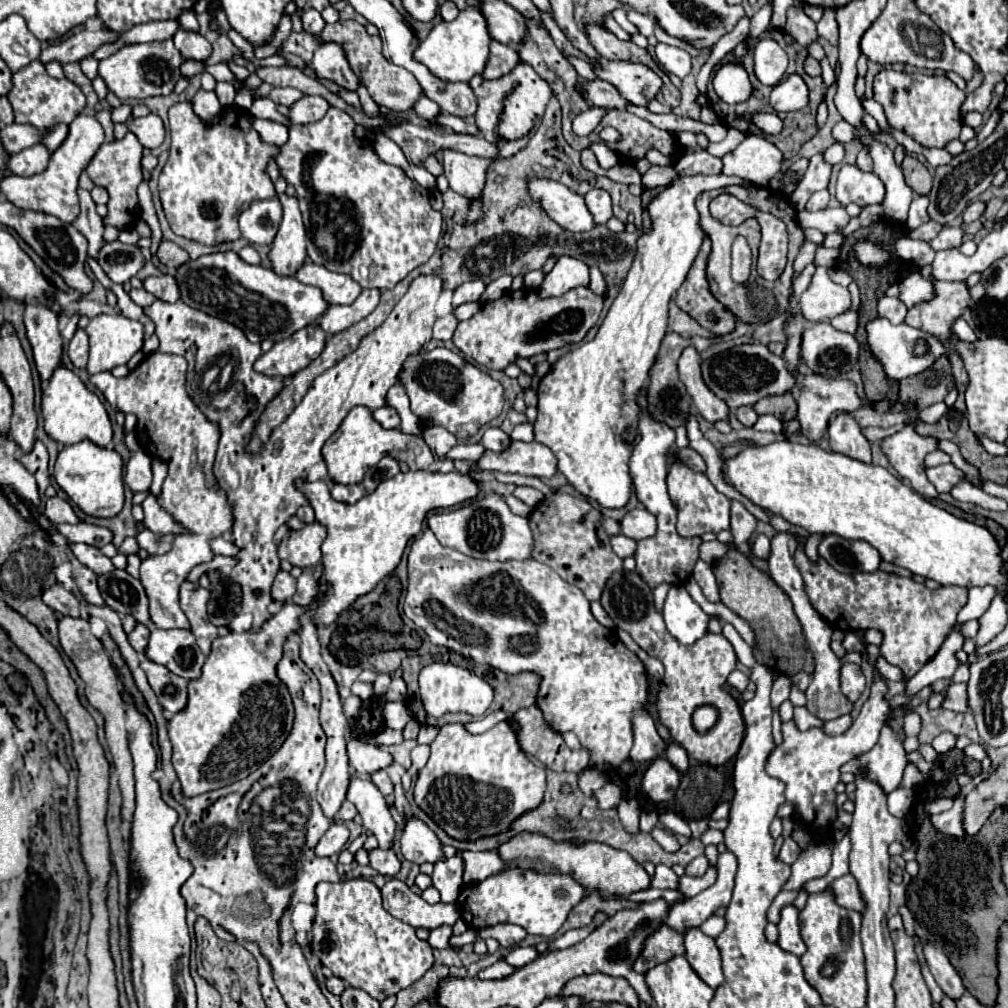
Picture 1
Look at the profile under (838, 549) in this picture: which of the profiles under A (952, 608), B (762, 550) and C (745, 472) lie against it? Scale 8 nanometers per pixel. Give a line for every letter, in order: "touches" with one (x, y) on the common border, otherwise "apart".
A: touches (845, 572)
B: apart
C: touches (856, 539)

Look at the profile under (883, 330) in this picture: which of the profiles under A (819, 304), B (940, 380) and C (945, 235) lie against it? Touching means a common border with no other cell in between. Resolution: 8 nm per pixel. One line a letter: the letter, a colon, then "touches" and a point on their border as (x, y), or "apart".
A: apart
B: touches (924, 370)
C: apart

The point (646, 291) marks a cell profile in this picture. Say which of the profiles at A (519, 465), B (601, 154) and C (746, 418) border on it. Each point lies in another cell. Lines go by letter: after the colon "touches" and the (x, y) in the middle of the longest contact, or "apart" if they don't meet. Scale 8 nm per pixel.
A: touches (551, 452)
B: apart
C: apart

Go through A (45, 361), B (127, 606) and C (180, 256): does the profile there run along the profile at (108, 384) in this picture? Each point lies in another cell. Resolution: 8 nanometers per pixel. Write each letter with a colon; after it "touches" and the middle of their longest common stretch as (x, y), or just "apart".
A: apart
B: touches (147, 600)
C: apart

